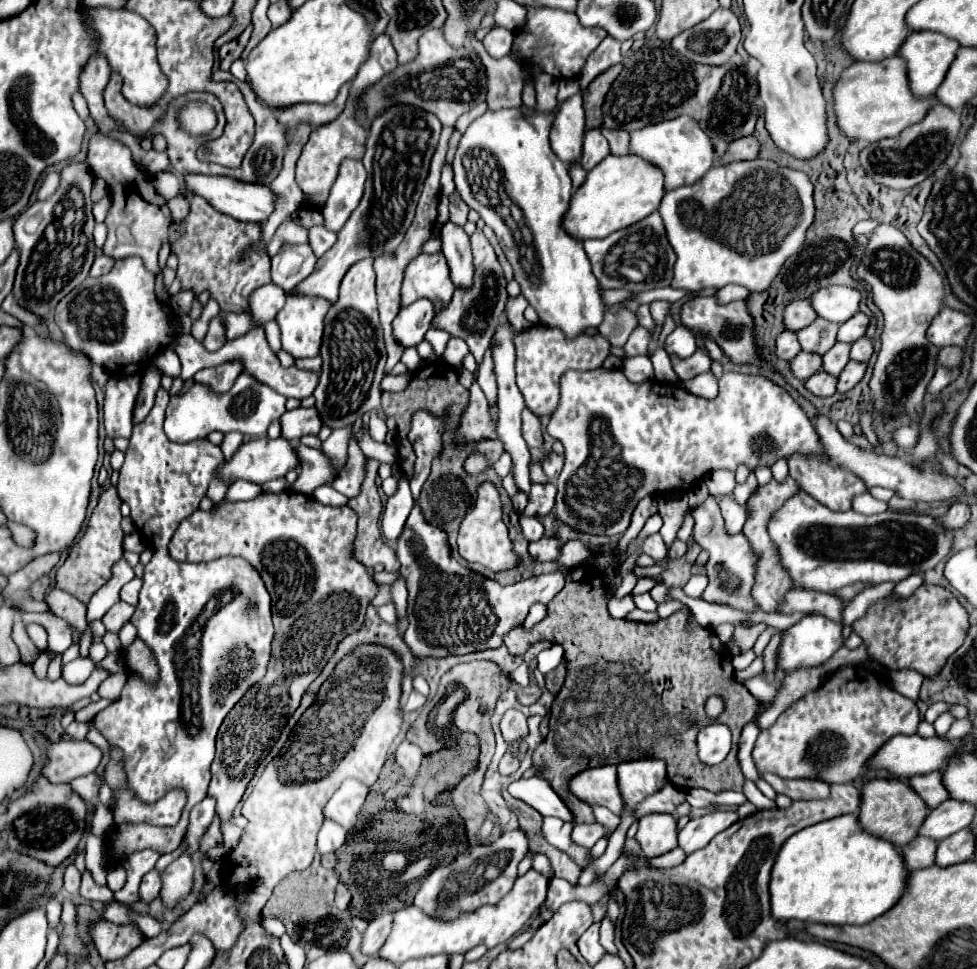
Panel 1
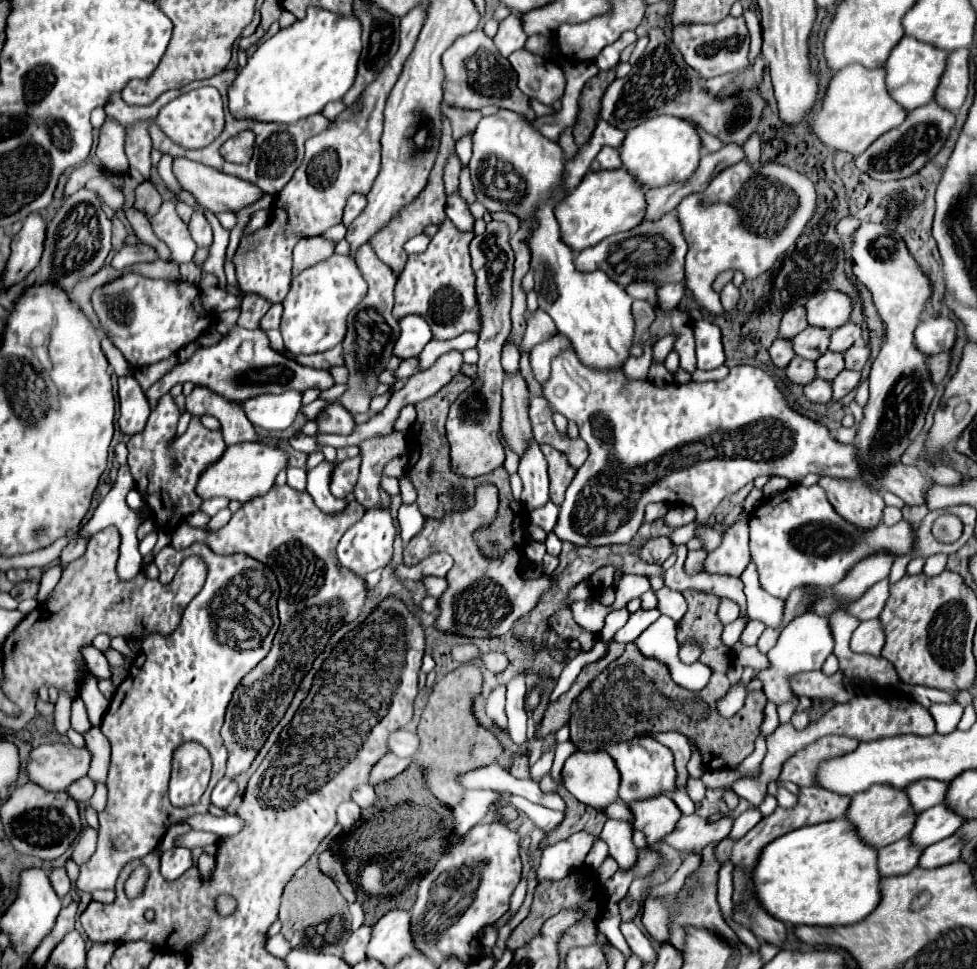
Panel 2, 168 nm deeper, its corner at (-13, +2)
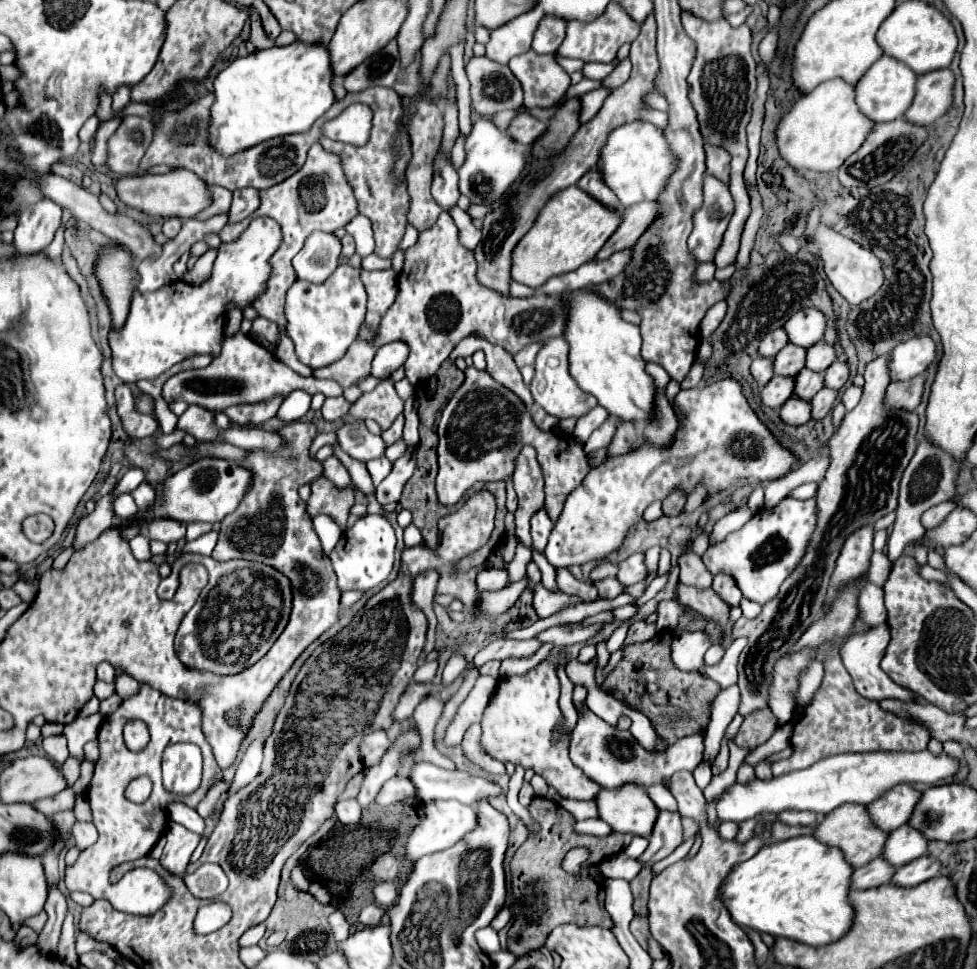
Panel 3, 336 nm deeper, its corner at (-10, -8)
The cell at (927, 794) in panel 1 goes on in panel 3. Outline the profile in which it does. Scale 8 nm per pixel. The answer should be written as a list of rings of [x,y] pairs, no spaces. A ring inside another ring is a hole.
[[[898,784],[898,788],[890,788],[890,792],[882,794],[878,800],[866,804],[870,820],[876,828],[884,832],[892,832],[894,828],[908,822],[916,802],[920,800],[920,792],[908,784]]]

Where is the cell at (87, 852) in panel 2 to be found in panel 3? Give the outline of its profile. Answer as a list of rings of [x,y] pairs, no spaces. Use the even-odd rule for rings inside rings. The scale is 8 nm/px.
[[[76,822],[72,828],[72,836],[74,836],[76,846],[80,850],[92,846],[98,840],[98,832],[96,832],[96,826],[92,822]]]

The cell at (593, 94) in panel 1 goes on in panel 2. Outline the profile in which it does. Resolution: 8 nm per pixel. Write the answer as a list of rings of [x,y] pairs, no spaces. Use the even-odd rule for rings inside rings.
[[[607,70],[607,72],[599,72],[585,84],[581,94],[579,120],[577,120],[577,126],[573,128],[577,146],[585,146],[593,136],[593,130],[599,120],[599,112],[601,112],[601,98],[613,80],[615,80],[615,70]]]

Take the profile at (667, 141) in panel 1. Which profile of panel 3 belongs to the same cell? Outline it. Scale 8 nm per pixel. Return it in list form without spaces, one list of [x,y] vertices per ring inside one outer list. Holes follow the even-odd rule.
[[[630,122],[608,134],[608,140],[600,150],[598,170],[602,174],[602,182],[618,196],[620,204],[626,208],[644,200],[656,200],[666,186],[670,172],[676,170],[676,158],[672,156],[660,128],[648,122]]]

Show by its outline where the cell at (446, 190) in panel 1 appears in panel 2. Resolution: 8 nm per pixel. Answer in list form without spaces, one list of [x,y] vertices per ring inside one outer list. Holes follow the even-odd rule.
[[[463,136],[459,142],[457,142],[457,156],[459,156],[459,162],[461,162],[461,168],[465,168],[469,164],[469,158],[471,158],[471,136]]]

